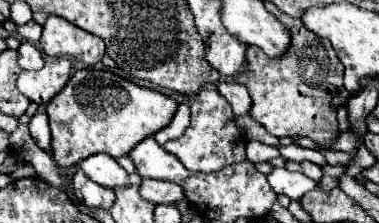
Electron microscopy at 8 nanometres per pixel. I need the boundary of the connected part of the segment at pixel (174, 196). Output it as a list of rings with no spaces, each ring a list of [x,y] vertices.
[[[143,180],[141,194],[145,200],[153,204],[175,204],[185,198],[181,186],[173,182],[163,182],[163,180]]]

